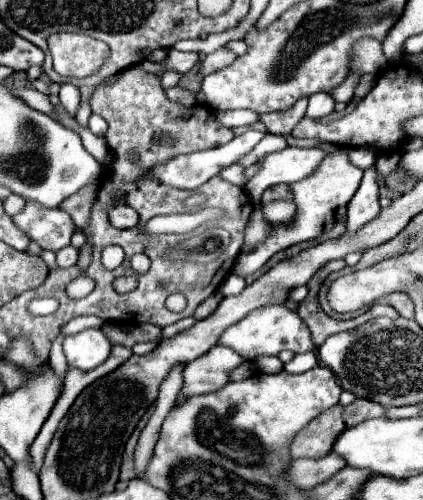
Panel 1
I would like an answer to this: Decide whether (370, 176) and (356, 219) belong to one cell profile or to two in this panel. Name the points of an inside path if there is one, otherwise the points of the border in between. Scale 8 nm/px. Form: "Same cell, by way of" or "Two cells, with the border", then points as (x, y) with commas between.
Same cell, by way of (355, 216)

